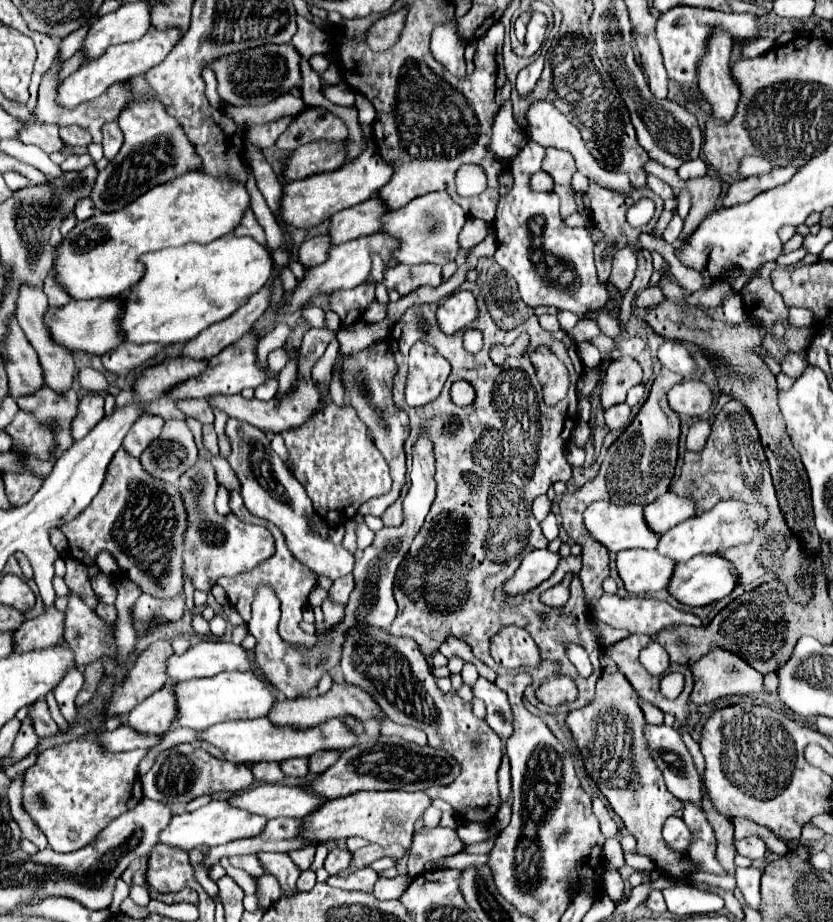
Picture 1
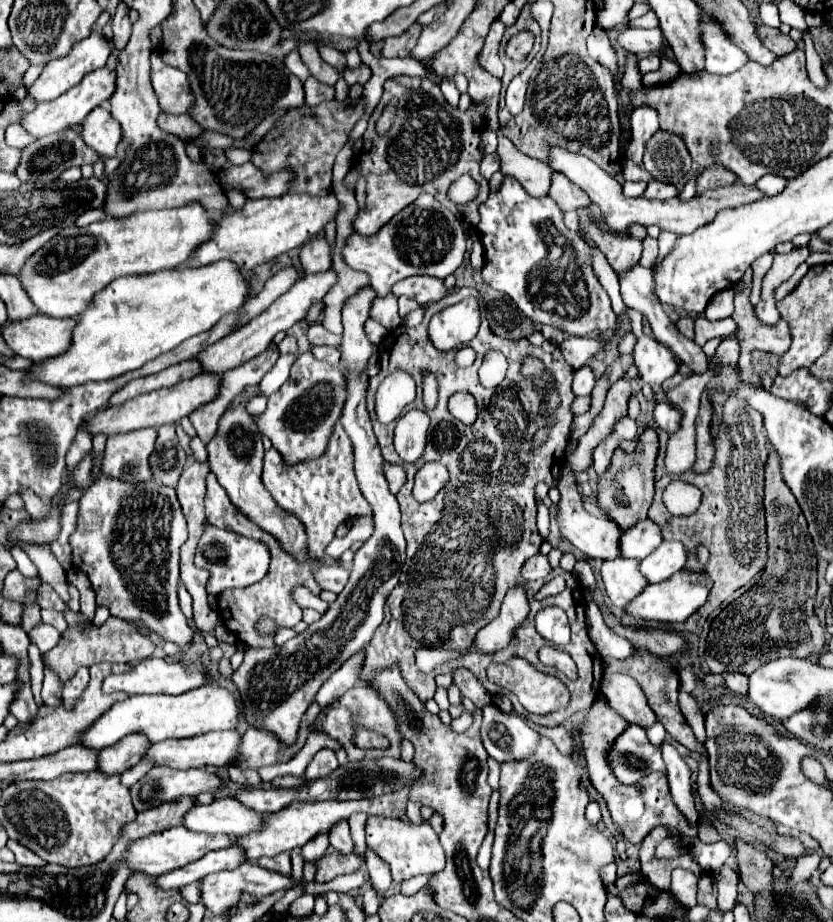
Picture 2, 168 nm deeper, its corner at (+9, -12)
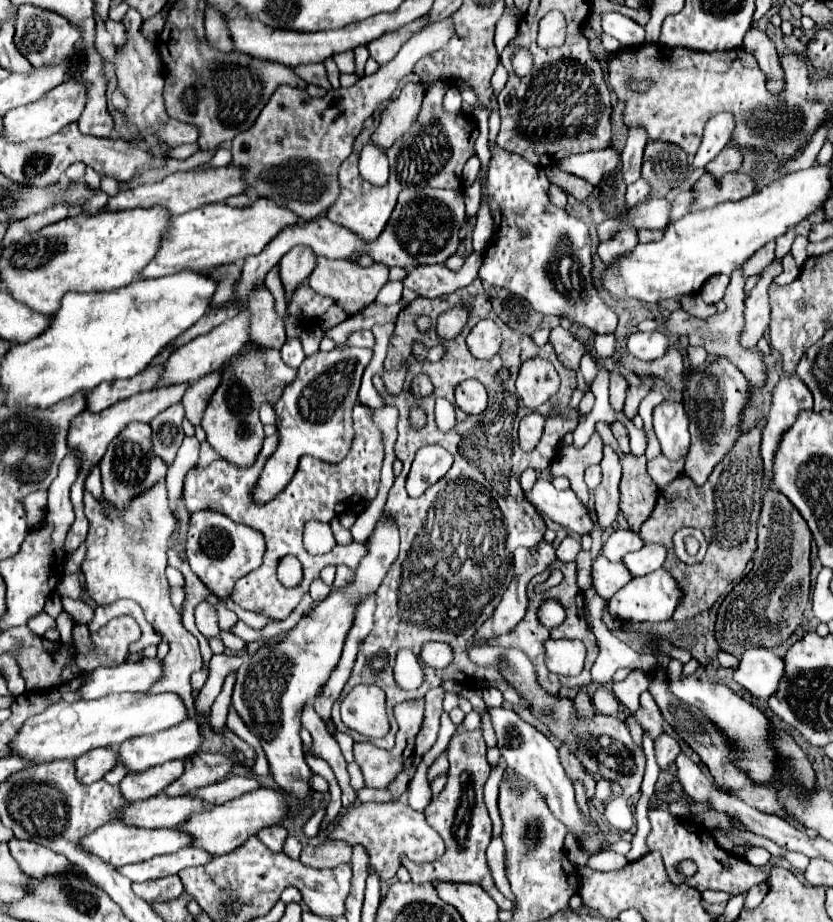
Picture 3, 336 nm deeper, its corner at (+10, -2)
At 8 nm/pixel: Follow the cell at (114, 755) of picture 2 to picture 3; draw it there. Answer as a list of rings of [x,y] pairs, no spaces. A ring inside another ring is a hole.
[[[99,748],[91,750],[75,760],[79,782],[97,782],[101,780],[109,770],[113,770],[119,762],[117,748]]]

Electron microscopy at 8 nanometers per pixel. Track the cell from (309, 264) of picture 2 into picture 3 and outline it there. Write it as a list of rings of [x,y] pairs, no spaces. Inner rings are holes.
[[[295,246],[293,250],[289,250],[279,262],[281,280],[287,294],[291,294],[297,288],[297,284],[315,270],[315,266],[317,266],[317,256],[309,246]]]

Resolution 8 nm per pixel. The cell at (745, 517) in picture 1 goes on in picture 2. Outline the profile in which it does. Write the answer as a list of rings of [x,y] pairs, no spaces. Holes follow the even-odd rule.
[[[662,542],[650,556],[640,562],[640,572],[648,582],[668,580],[686,564],[686,552],[680,542]]]

